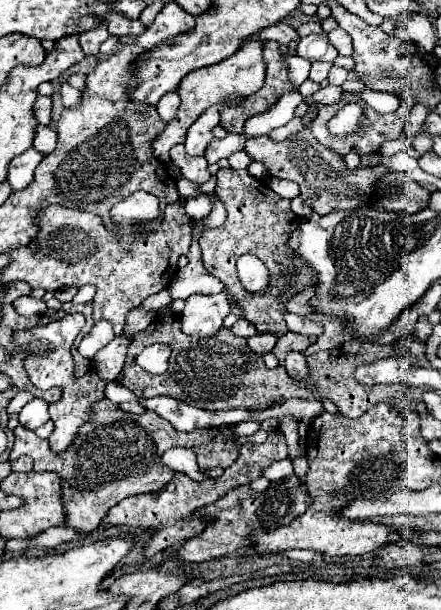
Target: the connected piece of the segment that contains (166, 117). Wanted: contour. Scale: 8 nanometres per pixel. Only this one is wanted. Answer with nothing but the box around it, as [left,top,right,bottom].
[156,91,181,122]

